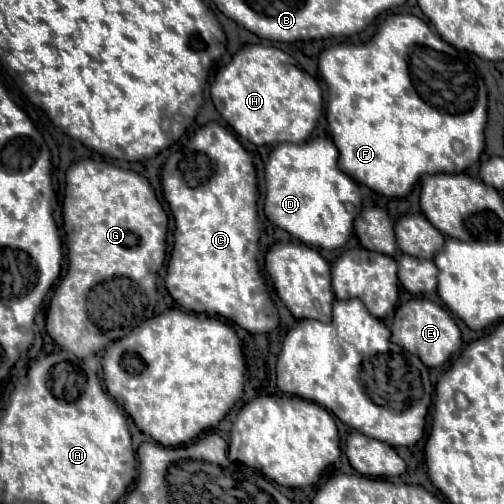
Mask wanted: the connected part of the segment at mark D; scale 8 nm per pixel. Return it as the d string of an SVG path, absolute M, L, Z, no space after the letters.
M312 138L304 144L278 144L266 162L264 214L278 228L300 242L336 250L352 234L352 222L362 208L358 184L338 168L338 150L330 138Z

